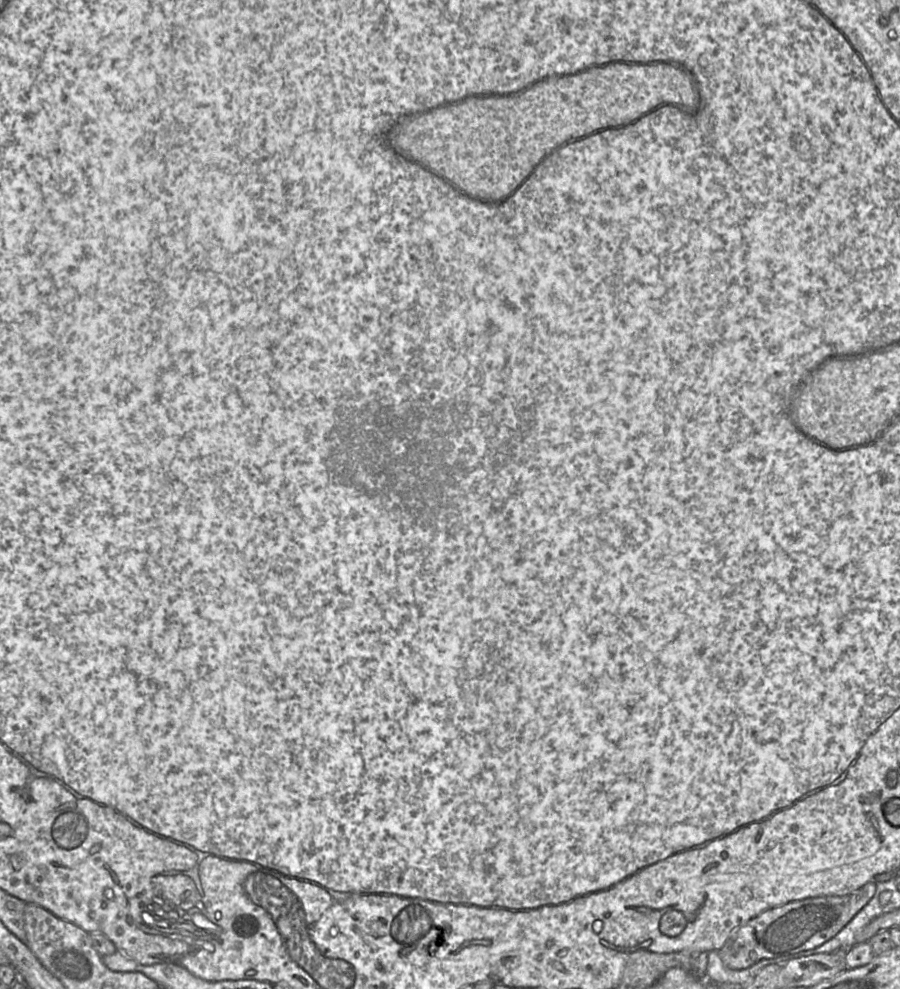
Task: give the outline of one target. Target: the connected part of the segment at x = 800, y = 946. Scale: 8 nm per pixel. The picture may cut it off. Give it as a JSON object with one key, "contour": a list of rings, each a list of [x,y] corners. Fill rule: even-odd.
{"contour":[[[871,882],[850,894],[796,900],[768,909],[737,929],[717,953],[726,967],[742,970],[763,959],[815,949],[836,936],[875,892],[876,883]]]}

